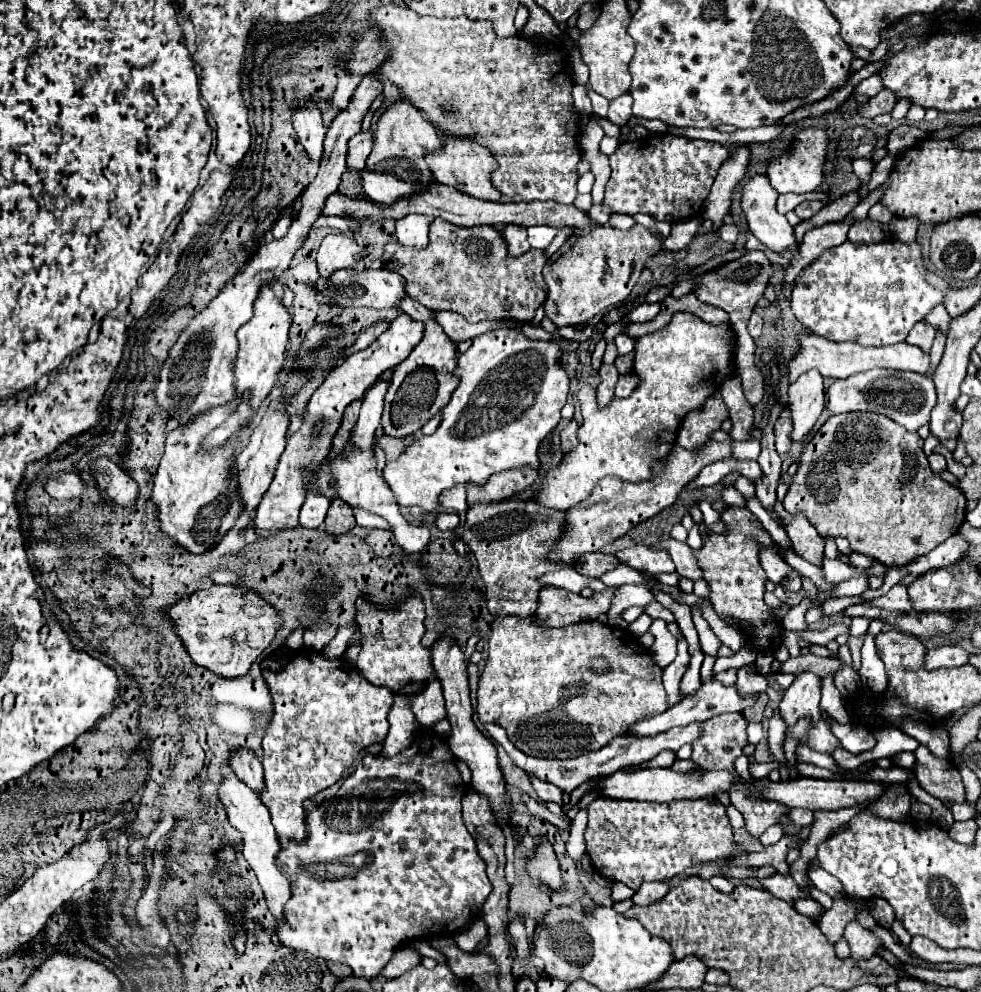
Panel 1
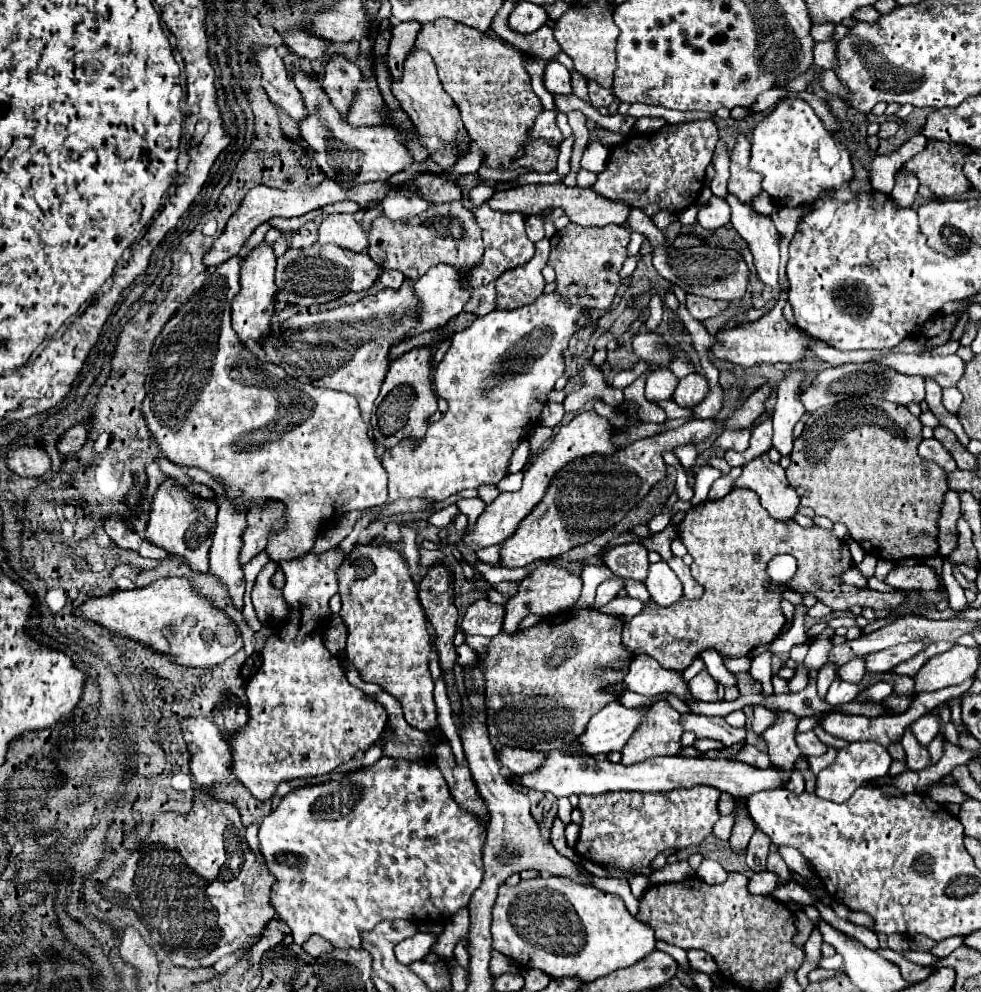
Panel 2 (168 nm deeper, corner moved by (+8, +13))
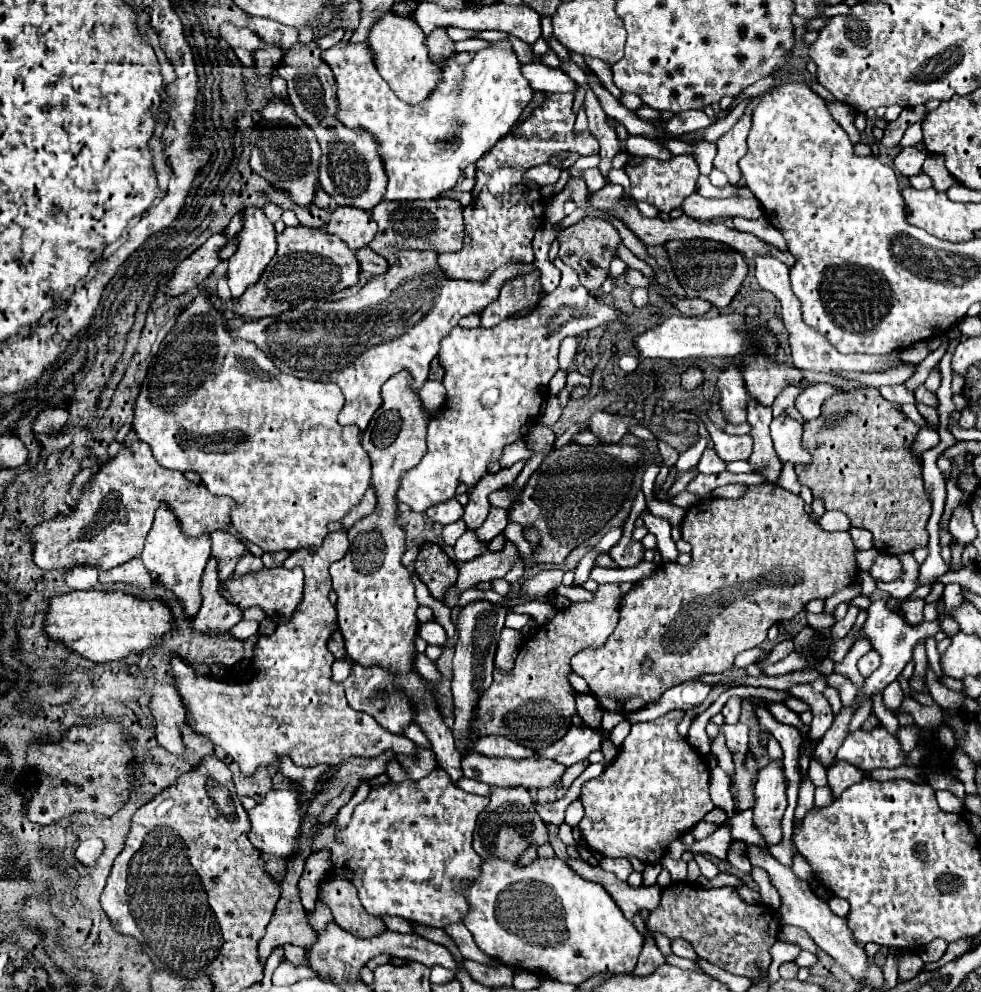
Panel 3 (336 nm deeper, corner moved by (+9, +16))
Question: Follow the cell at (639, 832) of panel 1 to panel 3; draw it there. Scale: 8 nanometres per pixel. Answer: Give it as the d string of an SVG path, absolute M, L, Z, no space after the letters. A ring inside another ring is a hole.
M671 710L651 722L633 724L617 758L601 776L583 784L581 802L585 806L585 816L579 822L579 830L587 848L609 858L631 856L645 864L657 864L673 840L679 840L683 834L693 830L693 826L715 808L709 796L709 766L701 760L703 756L677 732L677 724L683 716L683 710Z

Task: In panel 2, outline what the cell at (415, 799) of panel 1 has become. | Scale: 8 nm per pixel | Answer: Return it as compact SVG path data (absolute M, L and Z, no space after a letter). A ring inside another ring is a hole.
M380 759L372 767L364 771L356 771L348 777L342 777L340 781L328 781L322 785L310 785L300 787L280 799L280 803L266 815L260 823L260 853L264 855L270 873L276 877L272 885L270 903L276 909L276 917L286 921L292 929L292 937L296 945L302 945L310 935L320 935L328 939L338 949L348 947L360 947L360 933L370 931L376 927L376 923L384 919L408 919L412 923L424 923L424 921L446 921L456 911L468 907L468 901L476 887L482 883L482 843L484 843L484 823L474 813L462 809L456 805L454 797L448 791L448 785L444 777L440 775L440 769L428 761L428 763L396 763L396 759Z

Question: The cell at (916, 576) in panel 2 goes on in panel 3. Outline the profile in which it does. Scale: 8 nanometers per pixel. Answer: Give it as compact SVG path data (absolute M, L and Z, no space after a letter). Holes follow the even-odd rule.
M879 554L875 564L871 566L871 576L875 580L881 580L881 582L893 582L897 578L901 578L903 574L903 566L901 566L901 560L897 556L887 556L887 554Z

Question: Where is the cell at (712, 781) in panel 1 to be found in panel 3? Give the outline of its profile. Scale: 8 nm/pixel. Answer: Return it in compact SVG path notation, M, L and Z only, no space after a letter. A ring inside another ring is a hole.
M467 752L461 760L461 768L463 768L463 776L485 782L489 786L525 786L529 790L539 790L539 788L549 788L549 786L559 786L561 778L565 774L565 766L563 764L555 764L555 760L539 760L537 756L529 758L529 760L511 760L511 758L489 758L477 752Z

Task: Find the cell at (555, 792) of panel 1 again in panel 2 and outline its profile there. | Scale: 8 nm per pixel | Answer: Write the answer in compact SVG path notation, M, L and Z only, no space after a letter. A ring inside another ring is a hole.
M502 745L498 749L498 761L500 765L510 771L520 775L520 771L534 771L536 767L540 767L540 763L546 759L546 755L540 755L538 751L528 751L528 749L520 749L520 747L506 747Z

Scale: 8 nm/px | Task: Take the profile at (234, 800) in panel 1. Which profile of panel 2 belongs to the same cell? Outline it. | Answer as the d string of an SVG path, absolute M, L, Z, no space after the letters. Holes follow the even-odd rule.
M200 715L188 717L182 721L182 735L190 753L190 771L200 785L210 789L214 781L232 775L228 767L228 743L224 743L212 721Z

